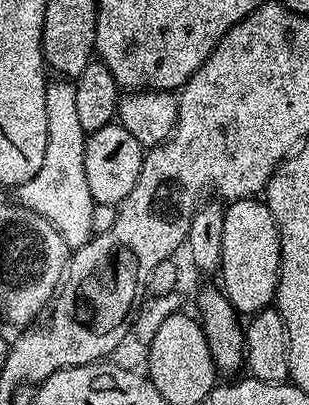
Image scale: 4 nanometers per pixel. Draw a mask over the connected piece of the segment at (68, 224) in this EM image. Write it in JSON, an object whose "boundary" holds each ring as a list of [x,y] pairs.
{"boundary":[[[68,78],[49,79],[46,86],[46,158],[42,158],[42,167],[38,174],[30,178],[30,182],[19,185],[19,203],[25,204],[30,210],[42,214],[46,222],[58,230],[70,250],[75,250],[83,246],[85,242],[91,240],[94,233],[92,230],[91,218],[94,201],[90,194],[90,186],[86,186],[86,162],[84,161],[84,142],[86,133],[82,130],[78,122],[78,101],[75,100],[75,83]]]}

